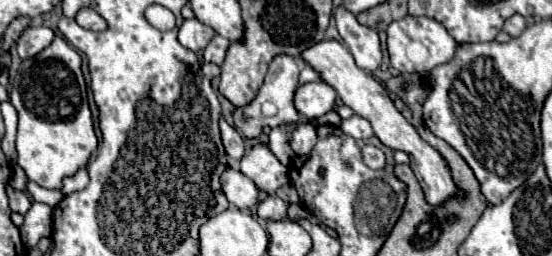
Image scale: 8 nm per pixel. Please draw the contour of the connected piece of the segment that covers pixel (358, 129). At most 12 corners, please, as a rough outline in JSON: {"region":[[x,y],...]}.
{"region":[[353,115],[343,121],[343,133],[355,139],[373,135],[367,119]]}

